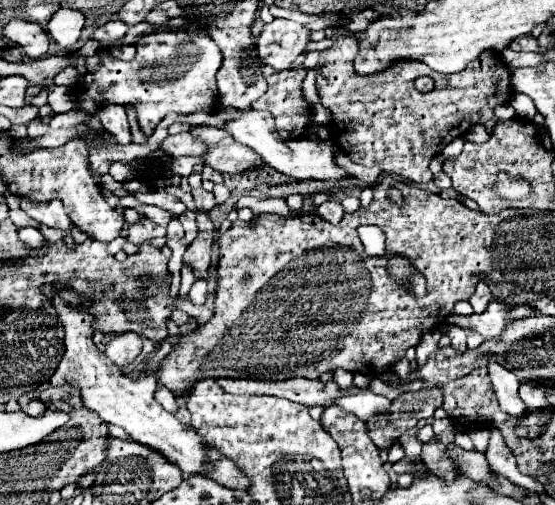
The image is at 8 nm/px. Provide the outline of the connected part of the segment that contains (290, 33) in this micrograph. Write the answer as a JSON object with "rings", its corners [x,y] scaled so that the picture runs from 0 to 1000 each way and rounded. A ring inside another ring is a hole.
{"rings":[[[497,36],[490,46],[477,48],[470,69],[463,73],[463,105],[470,113],[474,125],[488,129],[492,137],[521,137],[528,129],[528,121],[539,113],[539,105],[553,93],[553,85],[560,81],[557,77],[560,61],[550,57],[542,48],[533,44]]]}

